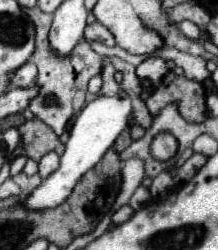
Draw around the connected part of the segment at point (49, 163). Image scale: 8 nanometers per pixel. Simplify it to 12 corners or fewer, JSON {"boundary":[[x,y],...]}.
{"boundary":[[43,155],[39,161],[39,175],[47,179],[59,167],[59,155]]}

